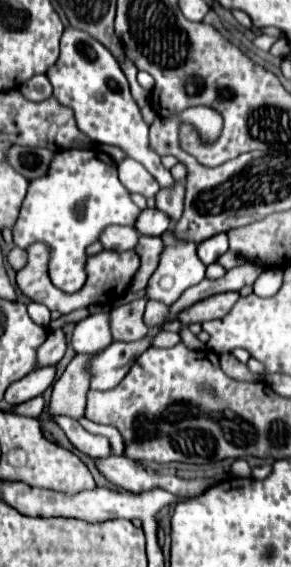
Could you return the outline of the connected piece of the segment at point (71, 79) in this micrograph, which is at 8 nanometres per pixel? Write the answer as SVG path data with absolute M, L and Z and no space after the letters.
M69 26L61 38L61 54L57 64L53 64L45 76L53 86L53 96L63 106L73 108L81 132L99 144L123 148L129 158L139 160L149 170L161 188L171 188L175 184L171 172L163 168L161 158L149 148L149 126L143 122L141 112L131 98L125 74L121 72L113 54L101 42L97 42L87 32Z

